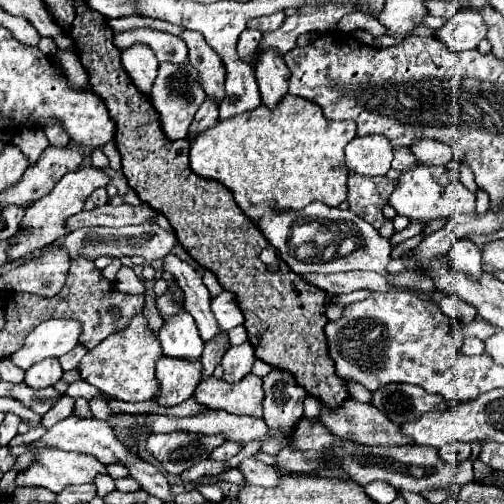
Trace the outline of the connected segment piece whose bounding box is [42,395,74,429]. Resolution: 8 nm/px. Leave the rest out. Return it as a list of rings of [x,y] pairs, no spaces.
[[[64,395],[64,397],[58,399],[58,403],[42,417],[42,425],[44,425],[46,429],[50,429],[50,427],[54,427],[54,423],[70,417],[72,411],[74,411],[74,399],[68,397],[68,395]]]

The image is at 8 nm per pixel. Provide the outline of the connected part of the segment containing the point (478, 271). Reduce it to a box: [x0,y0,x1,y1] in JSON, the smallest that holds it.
[448,239,486,279]

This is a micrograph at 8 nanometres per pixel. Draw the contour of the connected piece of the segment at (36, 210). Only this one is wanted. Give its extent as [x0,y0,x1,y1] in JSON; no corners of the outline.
[8,165,110,261]

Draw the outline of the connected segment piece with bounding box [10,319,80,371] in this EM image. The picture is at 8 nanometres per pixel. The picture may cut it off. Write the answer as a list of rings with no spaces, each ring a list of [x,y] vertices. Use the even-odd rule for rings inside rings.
[[[50,319],[40,323],[24,341],[24,345],[10,355],[12,363],[20,369],[28,369],[34,363],[48,357],[62,357],[78,345],[80,321],[74,319]]]

